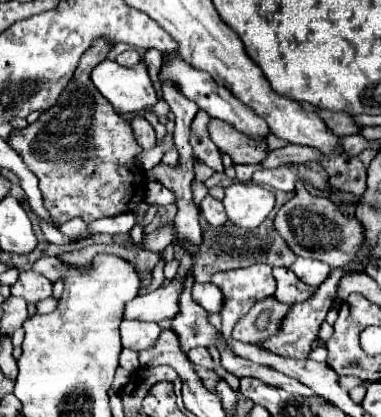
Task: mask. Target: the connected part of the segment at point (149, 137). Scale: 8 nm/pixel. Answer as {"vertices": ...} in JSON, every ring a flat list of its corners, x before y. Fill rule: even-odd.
{"vertices":[[143,116,133,118,131,128,133,128,135,140,139,142,139,146,141,146,143,150,149,150,149,148,155,146,155,130,153,130,153,126,151,126]]}

